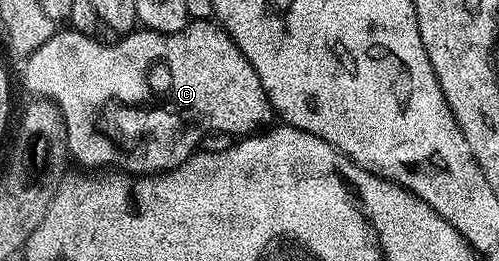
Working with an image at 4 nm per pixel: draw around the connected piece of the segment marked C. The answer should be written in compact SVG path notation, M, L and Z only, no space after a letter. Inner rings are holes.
M195 19L185 24L181 31L176 31L170 35L164 35L158 31L148 29L134 29L121 39L118 43L113 43L110 47L100 47L94 36L84 35L72 29L54 30L53 36L35 53L31 53L24 60L25 63L25 87L34 96L48 97L57 103L62 111L63 119L66 121L67 145L69 154L74 160L76 158L82 163L82 168L93 169L98 167L108 167L111 169L120 168L126 173L134 175L152 175L163 171L170 171L173 167L178 167L183 161L187 161L190 155L198 150L200 141L205 135L212 131L231 134L234 137L245 137L256 132L271 116L269 98L263 89L263 81L259 81L259 73L251 69L251 61L243 57L243 53L235 45L235 41L216 22L207 19Z

